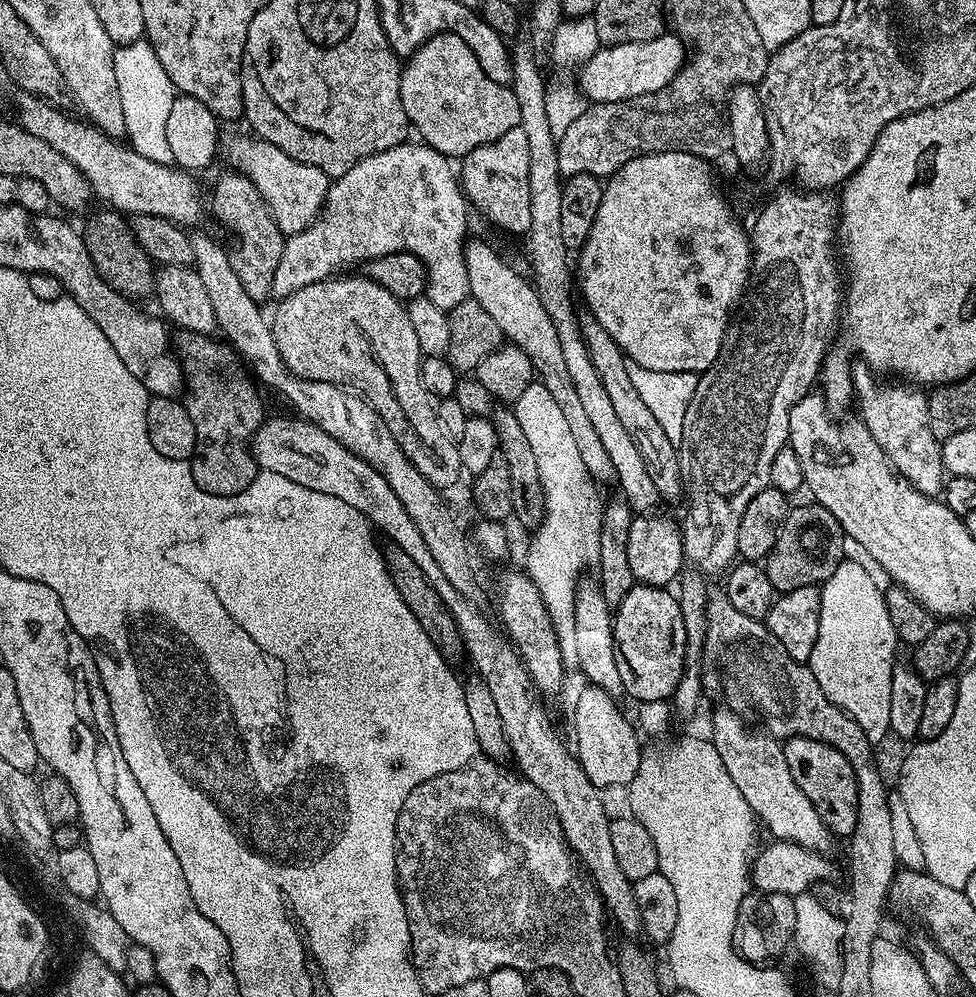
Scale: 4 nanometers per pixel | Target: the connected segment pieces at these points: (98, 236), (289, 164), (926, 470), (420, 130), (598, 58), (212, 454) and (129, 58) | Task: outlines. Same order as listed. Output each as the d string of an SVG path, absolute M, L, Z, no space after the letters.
M115 210L96 212L85 224L82 224L82 235L86 242L86 250L90 250L90 262L94 262L94 270L102 274L102 278L116 292L129 298L153 295L156 287L157 269L153 260L142 250L132 233L129 221Z
M247 135L232 136L225 144L223 141L222 156L232 163L229 165L236 172L244 175L254 184L265 206L272 213L278 230L285 238L306 230L308 224L316 221L316 215L320 213L320 207L324 204L330 183L329 176L314 166L290 158L290 154L278 150L278 146L261 140L255 135Z
M856 362L851 365L850 371L852 373L852 383L854 385L855 391L858 393L858 404L860 400L860 416L859 419L865 426L870 430L870 434L874 438L874 442L878 442L878 446L882 446L882 450L886 454L886 458L891 462L896 471L900 473L902 478L906 478L910 482L910 486L914 486L914 490L918 490L922 494L927 496L939 497L944 491L944 485L946 483L946 473L944 470L944 459L940 453L941 441L937 440L934 430L930 430L930 414L928 413L928 397L919 387L913 386L908 382L892 382L896 384L883 384L882 381L876 380L880 379L877 373L873 369L869 368L867 364L863 362Z
M439 32L432 36L412 56L403 61L400 69L400 97L402 110L406 110L409 125L417 132L419 139L429 144L449 158L463 158L470 150L486 146L506 130L520 127L518 98L514 98L511 87L507 84L495 84L484 71L470 46L452 32Z
M661 34L646 42L626 42L600 47L586 63L579 65L580 91L592 104L605 104L662 90L679 74L686 61L685 41L679 35L668 35Z
M180 330L174 336L174 352L184 369L184 383L186 393L188 392L186 403L190 422L194 422L196 445L190 461L194 482L198 482L198 486L206 494L233 496L239 492L244 492L256 477L258 469L256 459L252 456L250 441L252 435L264 423L266 413L264 413L264 402L260 398L261 389L246 375L240 357L227 343L217 340L212 336L203 336L197 332Z
M141 38L132 44L119 45L113 54L113 62L117 94L121 99L125 118L127 143L138 154L142 154L142 158L150 158L150 162L172 164L174 154L166 143L166 121L170 114L170 106L174 106L178 93L166 70L162 70L158 54L154 54L147 39Z

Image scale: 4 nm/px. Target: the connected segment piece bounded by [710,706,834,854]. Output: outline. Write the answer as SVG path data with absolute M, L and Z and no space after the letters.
M720 706L712 716L710 739L734 786L738 786L742 798L746 798L757 821L768 827L772 840L785 840L811 852L831 853L834 833L828 829L818 810L814 810L814 802L798 790L798 782L794 782L794 774L790 774L790 766L786 766L783 743L759 727L751 728L744 720L747 719L741 713L727 706Z

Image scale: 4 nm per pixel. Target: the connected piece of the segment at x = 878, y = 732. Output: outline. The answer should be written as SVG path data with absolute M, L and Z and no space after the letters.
M841 560L820 588L818 642L814 642L810 667L826 698L854 718L874 746L880 746L884 735L887 737L890 732L892 663L896 660L896 648L898 641L894 626L890 626L882 588L858 561Z

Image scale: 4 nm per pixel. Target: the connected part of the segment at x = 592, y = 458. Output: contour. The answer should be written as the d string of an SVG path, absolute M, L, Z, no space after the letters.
M469 239L464 245L464 257L466 274L470 278L469 297L476 300L478 306L482 306L482 310L486 310L490 318L494 318L494 322L498 322L501 337L505 341L517 344L528 355L539 383L544 384L554 397L554 402L558 402L562 415L574 434L574 442L578 442L582 462L586 462L586 470L593 480L600 486L612 484L616 479L614 462L610 462L610 454L606 454L594 426L590 426L590 418L586 418L586 409L582 406L578 390L574 390L574 381L566 370L566 358L562 358L558 330L554 330L554 322L550 322L550 314L546 314L546 306L542 306L535 287L525 277L524 281L484 240Z

